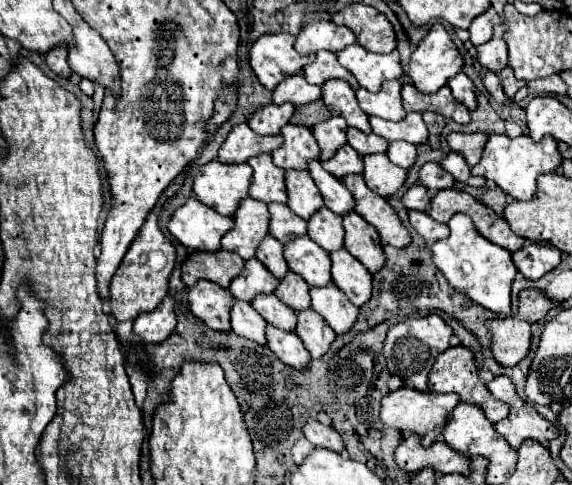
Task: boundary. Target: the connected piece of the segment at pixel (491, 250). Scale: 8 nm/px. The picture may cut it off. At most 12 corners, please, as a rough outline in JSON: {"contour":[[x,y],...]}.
{"contour":[[453,215],[433,243],[435,267],[455,291],[511,313],[511,253]]}

